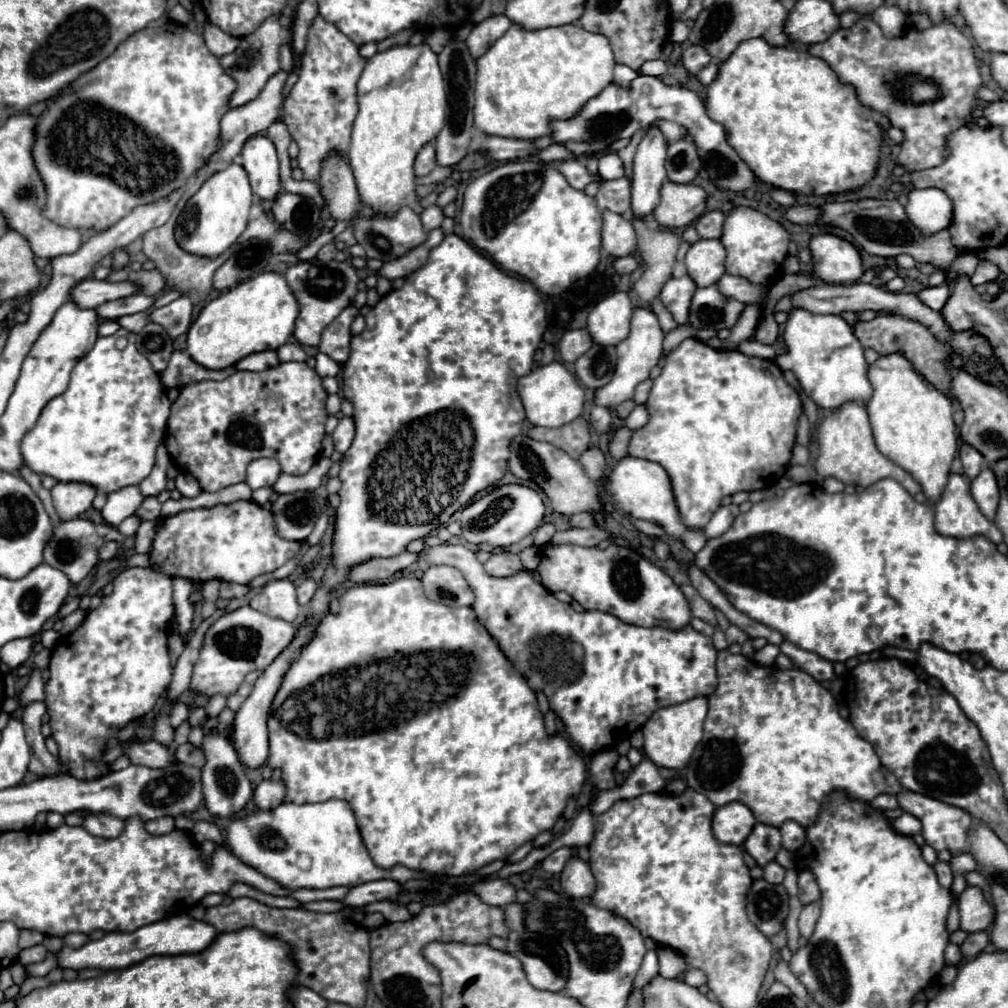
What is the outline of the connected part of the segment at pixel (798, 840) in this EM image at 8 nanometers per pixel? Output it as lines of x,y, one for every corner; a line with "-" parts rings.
785,821
781,827
781,835
783,835
783,847
789,851
795,851
803,845
805,841
805,827
799,825
797,821

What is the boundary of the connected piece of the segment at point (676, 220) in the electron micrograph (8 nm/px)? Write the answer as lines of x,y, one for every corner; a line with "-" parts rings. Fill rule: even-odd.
667,181
661,187
661,201
653,211
653,219
667,229
689,227
705,211
705,191
693,183
679,185

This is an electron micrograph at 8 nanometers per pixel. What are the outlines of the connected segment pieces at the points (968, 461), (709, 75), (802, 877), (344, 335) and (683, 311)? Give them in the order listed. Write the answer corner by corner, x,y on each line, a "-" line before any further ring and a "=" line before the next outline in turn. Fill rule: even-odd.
963,443
961,449
959,449
959,457
963,461
963,473
965,473
965,477
967,479
975,479
981,473
983,465
985,465
983,455
977,449
973,449
967,443
=
709,63
709,65
705,65
699,73
697,73
697,79
703,83
703,85
709,85
713,79
715,79
715,75
717,75
717,69
719,69
719,65
717,63
=
799,871
799,901
803,905
809,905
819,901
819,897
821,897
821,891
817,887
815,877
809,871
=
355,305
347,307
325,331
321,333
319,351
335,359
337,363
345,363
349,359
349,341
351,341
351,323
359,315
=
689,275
671,277
665,287
661,289
661,303
673,313
675,321
685,323
689,317
689,303
693,297
693,291
697,289
695,281

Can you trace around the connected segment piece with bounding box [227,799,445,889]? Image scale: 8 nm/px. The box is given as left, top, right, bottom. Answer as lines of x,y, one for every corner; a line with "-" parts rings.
329,799
329,801
323,801
323,803
305,803
305,805
281,803
279,807
275,807
275,809
271,809
271,811
255,811
253,815
233,819
231,825
229,825
229,829
227,829
227,833
229,833
227,839
229,839
229,845
231,845
233,853
235,853
235,857
239,857
239,859
245,861
247,865
255,867
255,869
261,871
263,875
267,875
267,877
279,881
281,885
285,885
285,887
289,887
289,889
301,889
301,887
305,887
305,889
327,889
327,887
339,887
339,885
341,885
341,887
355,887
355,885
361,885
361,883
367,883
367,881
377,881
377,879
393,879
393,881
405,883
407,879
427,879
431,877
441,879
445,877
445,875
430,875
420,871
405,869
405,867
393,867
393,869
389,869
389,871
379,869
379,867
371,861
371,857
369,857
369,853
367,853
367,849
365,849
365,845
363,845
363,841
361,841
361,835
359,835
359,829
357,829
357,823
355,823
355,815
353,815
351,807
349,807
345,801
339,801
339,799

